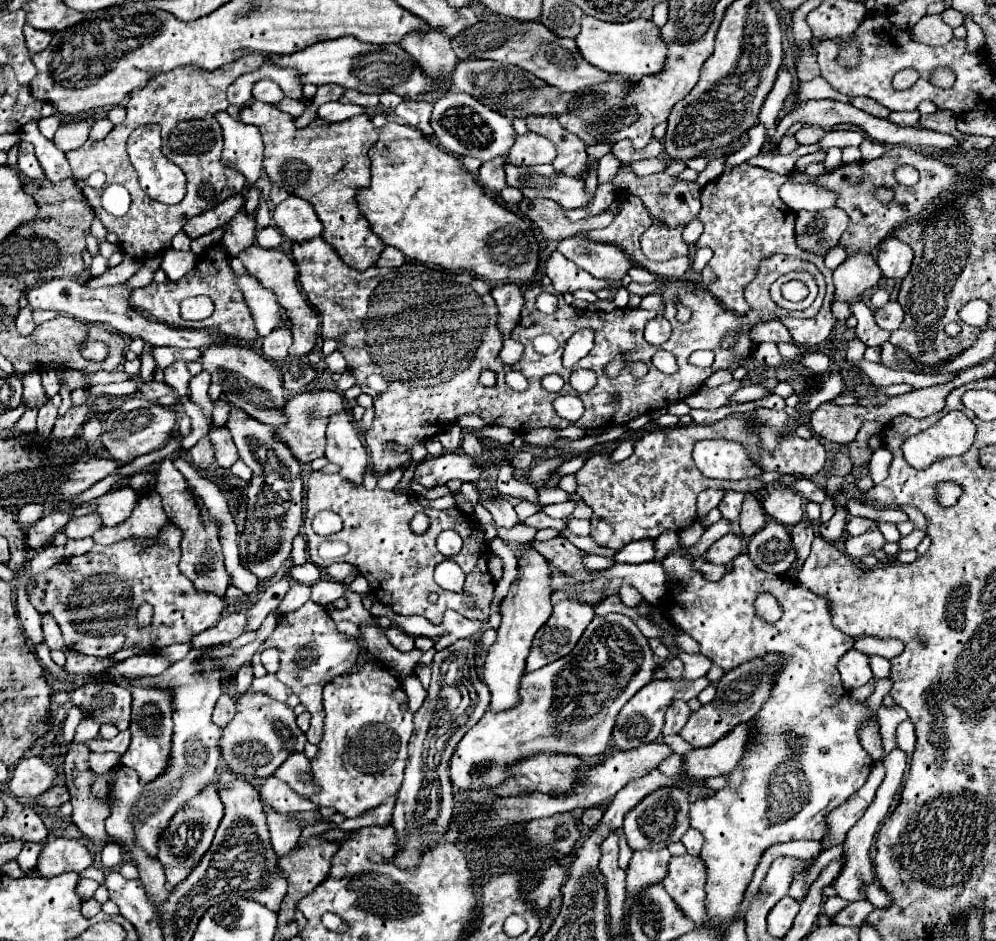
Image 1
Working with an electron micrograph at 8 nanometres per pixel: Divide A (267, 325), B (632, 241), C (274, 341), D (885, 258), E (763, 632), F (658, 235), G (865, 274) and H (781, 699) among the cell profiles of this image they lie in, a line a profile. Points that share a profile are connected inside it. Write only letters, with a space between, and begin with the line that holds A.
A
B
C
D
E H
F
G

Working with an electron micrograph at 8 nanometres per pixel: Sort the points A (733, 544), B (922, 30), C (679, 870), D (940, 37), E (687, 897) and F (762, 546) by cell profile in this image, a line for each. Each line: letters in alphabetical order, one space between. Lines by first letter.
A
B D
C E
F

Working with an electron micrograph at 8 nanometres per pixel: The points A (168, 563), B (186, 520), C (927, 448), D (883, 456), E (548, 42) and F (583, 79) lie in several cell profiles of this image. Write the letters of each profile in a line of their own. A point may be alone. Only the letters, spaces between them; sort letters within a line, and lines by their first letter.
A
B
C
D
E F

